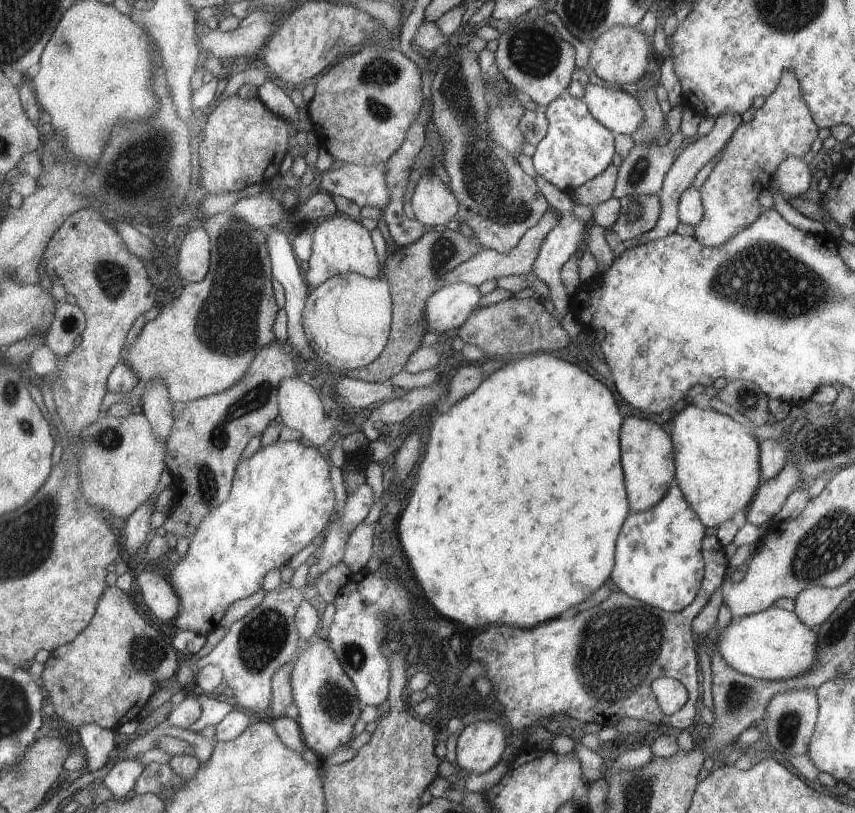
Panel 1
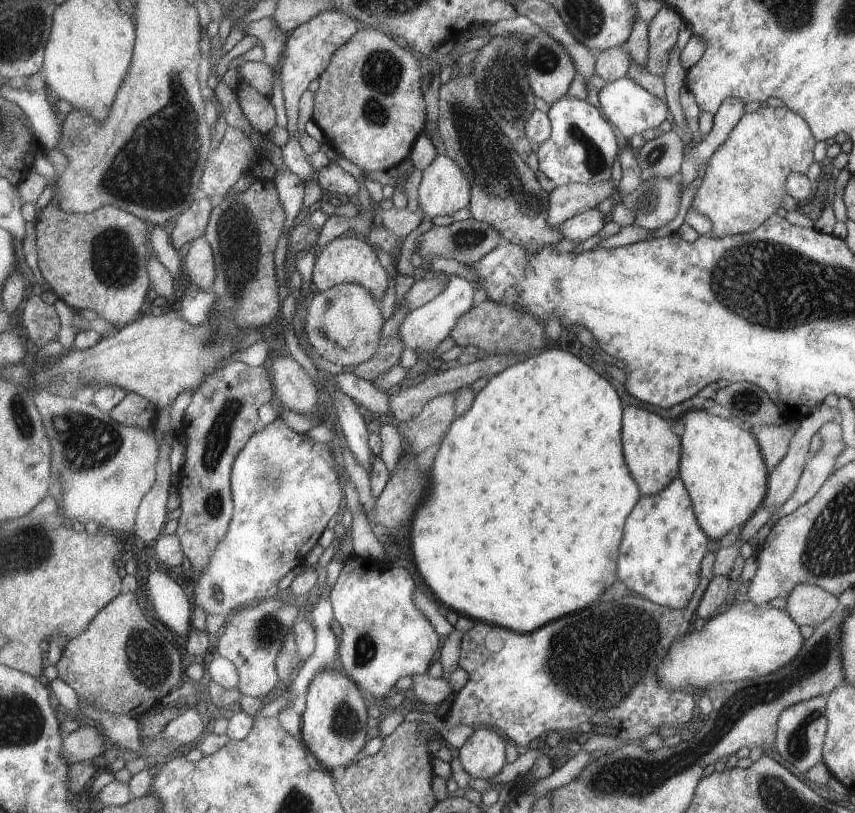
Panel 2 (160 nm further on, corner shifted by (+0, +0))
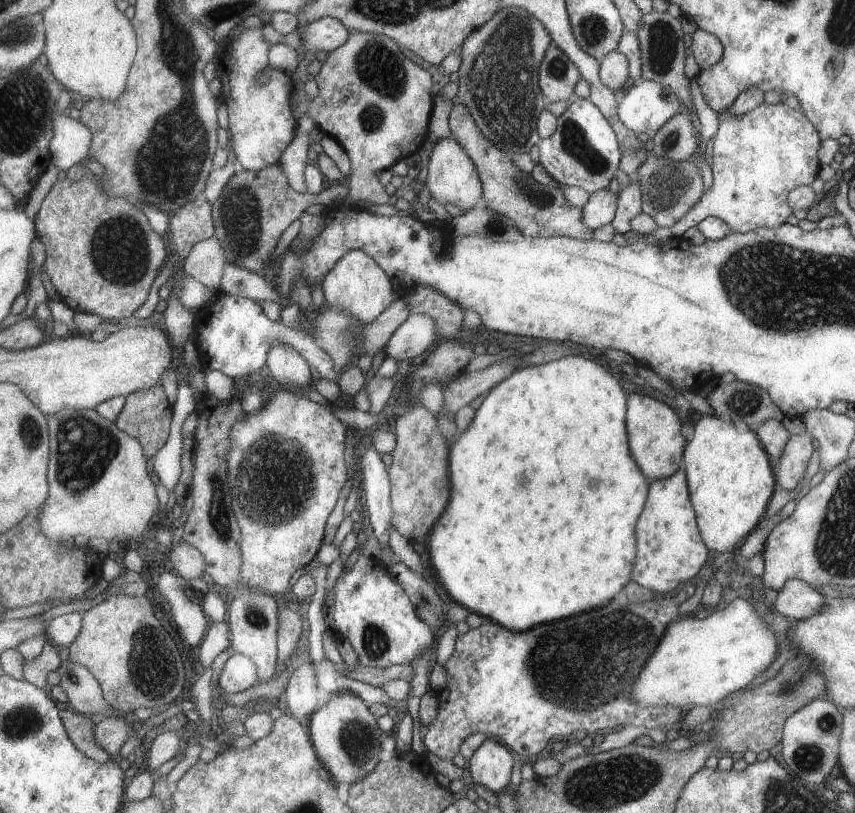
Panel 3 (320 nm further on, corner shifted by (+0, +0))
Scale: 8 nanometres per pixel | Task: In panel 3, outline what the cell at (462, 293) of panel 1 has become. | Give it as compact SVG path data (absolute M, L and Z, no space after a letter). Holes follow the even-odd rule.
M409 313L386 342L384 356L397 363L409 361L437 341L434 322L429 317Z

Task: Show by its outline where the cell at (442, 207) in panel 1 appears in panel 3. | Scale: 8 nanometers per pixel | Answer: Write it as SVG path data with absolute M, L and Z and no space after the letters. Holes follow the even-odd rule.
M453 137L438 139L432 147L428 160L428 175L423 184L427 186L430 198L441 204L449 202L463 210L473 207L482 197L482 181L478 177L477 167Z

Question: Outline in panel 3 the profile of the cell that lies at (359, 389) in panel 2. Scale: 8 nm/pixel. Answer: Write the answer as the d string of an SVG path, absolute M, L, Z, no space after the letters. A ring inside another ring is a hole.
M220 292L213 301L209 301L192 318L195 320L194 338L201 369L219 371L230 379L245 378L250 372L266 364L266 352L273 341L291 345L311 366L315 374L325 380L335 380L330 356L323 352L315 340L305 334L301 328L296 330L284 326L281 321L271 321L265 317L257 302L245 297Z

